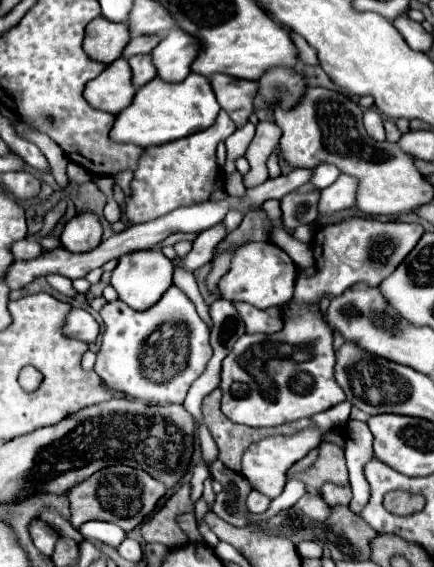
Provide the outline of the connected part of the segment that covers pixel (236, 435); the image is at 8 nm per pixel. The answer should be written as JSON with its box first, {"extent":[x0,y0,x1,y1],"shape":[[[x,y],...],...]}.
{"extent":[202,388,310,472],"shape":[[[218,388],[212,390],[208,396],[204,396],[202,416],[204,416],[204,424],[210,430],[214,442],[218,444],[218,450],[220,450],[218,460],[222,460],[228,468],[234,468],[236,472],[240,472],[242,452],[252,442],[258,442],[260,438],[266,438],[270,434],[294,434],[310,424],[308,418],[288,422],[282,426],[272,426],[272,428],[250,428],[250,426],[234,424],[222,414],[220,398],[222,398],[222,394]]]}

